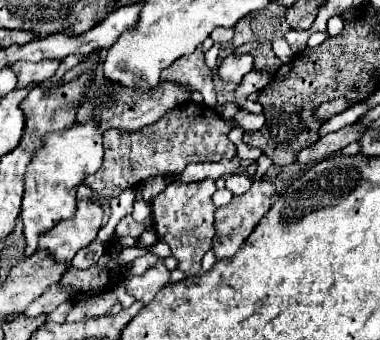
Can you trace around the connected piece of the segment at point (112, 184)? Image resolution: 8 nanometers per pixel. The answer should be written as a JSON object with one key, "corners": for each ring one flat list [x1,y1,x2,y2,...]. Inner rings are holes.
{"corners":[[181,104,165,112,153,126,137,132,117,132,109,130,103,134,105,158,97,174,85,180,85,186,97,194,97,198,113,198,123,190,133,188,153,176,181,174,191,162,221,162,231,160,237,152,235,144,227,138,229,130,235,126,233,120,223,120,213,108,205,104]]}

